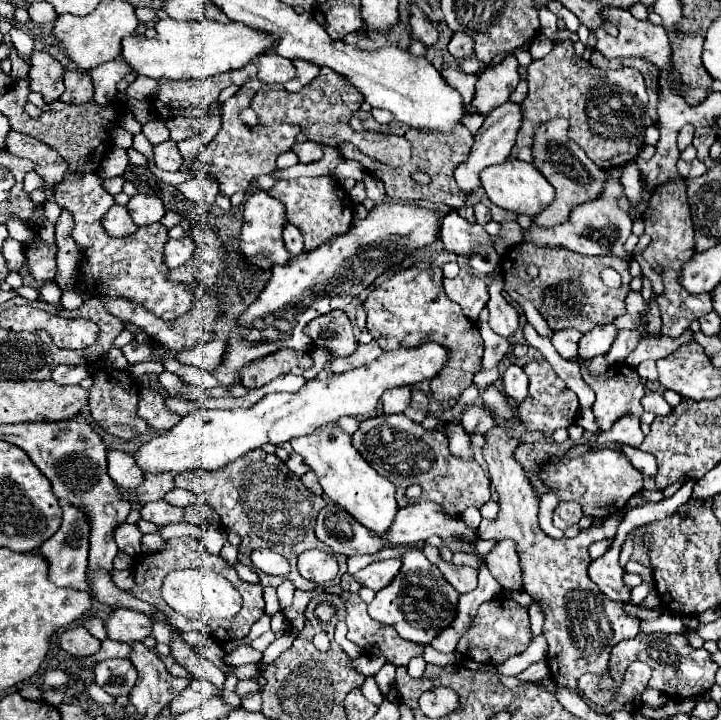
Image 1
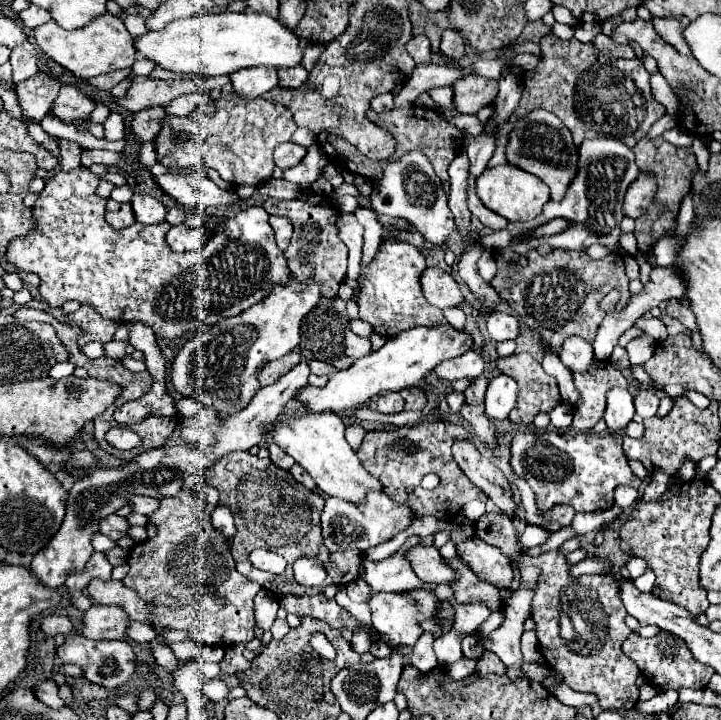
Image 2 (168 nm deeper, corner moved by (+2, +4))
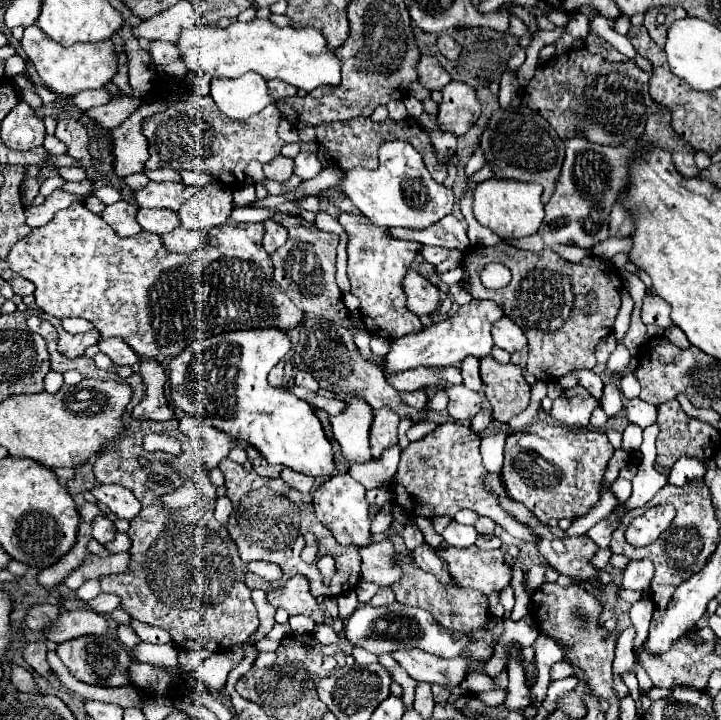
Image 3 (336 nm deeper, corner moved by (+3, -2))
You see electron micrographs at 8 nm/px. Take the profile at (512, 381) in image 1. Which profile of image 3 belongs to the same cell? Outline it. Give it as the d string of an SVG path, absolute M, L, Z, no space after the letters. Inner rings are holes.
M480 412L480 414L476 414L476 416L472 418L472 422L470 422L470 432L476 434L476 436L480 436L492 422L494 422L494 420L492 420L492 414Z

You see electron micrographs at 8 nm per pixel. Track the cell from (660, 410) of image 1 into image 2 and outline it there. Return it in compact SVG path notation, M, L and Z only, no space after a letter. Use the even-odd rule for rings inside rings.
M641 388L635 394L635 410L639 416L643 416L643 418L655 416L657 408L659 408L659 396L651 388Z

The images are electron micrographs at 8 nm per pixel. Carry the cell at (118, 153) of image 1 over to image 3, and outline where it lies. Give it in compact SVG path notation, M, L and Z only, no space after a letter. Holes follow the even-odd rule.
M76 166L58 168L58 174L60 174L64 180L70 180L70 182L76 182L76 180L84 180L84 178L86 178L86 172L84 172L84 170L78 170Z

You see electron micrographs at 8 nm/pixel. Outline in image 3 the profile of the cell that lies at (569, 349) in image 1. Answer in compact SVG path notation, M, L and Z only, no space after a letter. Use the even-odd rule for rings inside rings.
M578 370L576 374L580 378L580 386L584 386L592 394L592 398L600 402L602 388L604 388L604 382L600 382L600 376L596 376L592 370Z

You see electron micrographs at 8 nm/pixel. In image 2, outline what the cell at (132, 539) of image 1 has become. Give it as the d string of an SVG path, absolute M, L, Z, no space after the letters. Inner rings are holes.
M111 514L105 520L101 520L99 526L101 526L101 534L109 536L115 542L121 540L121 538L125 538L127 536L127 530L129 530L129 522L125 518L117 516L117 514Z

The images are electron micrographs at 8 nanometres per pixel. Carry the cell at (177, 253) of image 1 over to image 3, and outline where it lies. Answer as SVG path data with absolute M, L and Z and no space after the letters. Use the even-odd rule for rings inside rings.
M176 228L162 236L162 246L168 252L196 252L206 244L206 232L192 232L186 228Z

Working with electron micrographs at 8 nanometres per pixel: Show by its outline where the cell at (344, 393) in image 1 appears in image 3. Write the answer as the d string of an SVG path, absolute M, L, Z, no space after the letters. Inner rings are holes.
M472 300L466 306L460 306L454 316L448 316L444 321L434 323L422 332L408 334L406 338L394 340L392 350L386 360L386 368L390 372L400 372L418 366L458 366L464 358L484 358L490 354L494 342L490 336L492 324L502 318L502 308L492 300Z

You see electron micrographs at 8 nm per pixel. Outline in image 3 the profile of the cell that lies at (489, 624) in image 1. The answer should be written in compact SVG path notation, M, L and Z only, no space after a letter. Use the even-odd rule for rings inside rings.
M428 544L418 546L418 548L412 552L412 556L416 558L416 564L418 564L422 570L434 574L442 584L452 584L452 576L448 574L446 562L442 562L442 560L438 558L438 554L436 554L436 550L434 550L432 546L428 546Z

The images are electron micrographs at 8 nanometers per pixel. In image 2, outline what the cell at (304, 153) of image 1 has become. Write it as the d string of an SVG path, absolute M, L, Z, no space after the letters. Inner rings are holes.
M285 142L285 144L279 144L273 152L275 156L275 164L279 168L291 168L291 166L297 166L307 154L307 148L295 144L295 142Z

